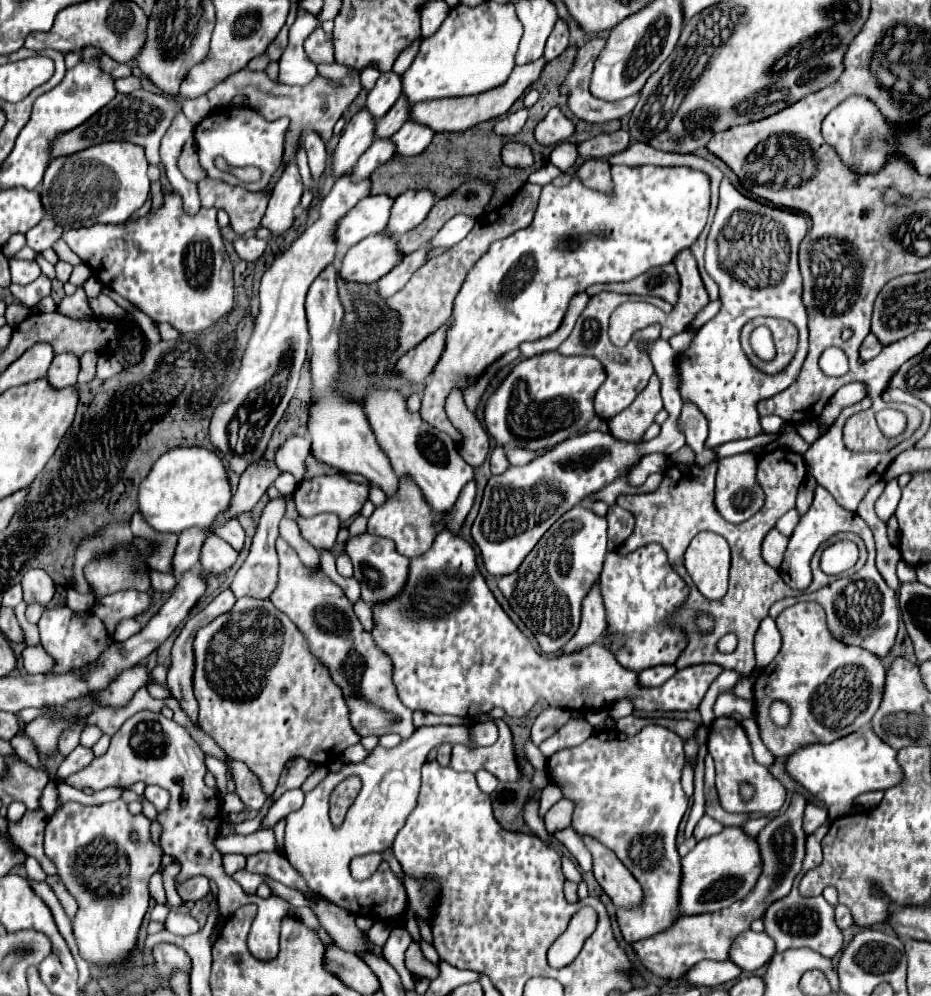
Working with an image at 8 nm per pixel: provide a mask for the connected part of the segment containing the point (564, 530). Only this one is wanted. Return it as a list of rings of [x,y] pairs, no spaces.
[[[584,505],[564,513],[526,555],[520,569],[498,579],[498,587],[510,601],[514,613],[534,633],[544,653],[558,653],[576,633],[580,605],[592,583],[598,579],[606,557],[608,521]]]

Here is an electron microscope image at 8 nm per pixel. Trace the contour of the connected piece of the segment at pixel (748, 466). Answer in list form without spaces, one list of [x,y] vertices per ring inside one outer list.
[[[738,453],[738,455],[724,457],[718,461],[714,505],[726,521],[740,523],[740,521],[750,519],[754,513],[758,513],[764,507],[764,497],[766,497],[764,489],[760,487],[758,477],[756,477],[756,455]]]

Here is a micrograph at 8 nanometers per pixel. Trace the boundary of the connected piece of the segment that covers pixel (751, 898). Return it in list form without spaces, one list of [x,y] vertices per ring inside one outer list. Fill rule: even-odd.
[[[794,795],[790,809],[782,817],[776,817],[774,821],[770,821],[758,833],[764,869],[762,869],[762,875],[760,875],[756,887],[750,891],[750,895],[746,899],[742,899],[740,903],[734,903],[732,907],[728,907],[724,911],[714,911],[712,915],[680,917],[680,923],[676,923],[676,927],[672,927],[672,931],[664,931],[650,939],[632,943],[632,949],[634,949],[636,957],[640,959],[640,963],[644,965],[644,969],[648,969],[650,973],[654,973],[662,979],[676,979],[702,959],[712,959],[712,961],[728,959],[728,949],[732,945],[732,939],[738,933],[746,931],[754,919],[760,919],[764,915],[768,903],[782,899],[792,889],[792,881],[800,873],[802,859],[806,855],[806,833],[802,829],[804,807],[806,807],[804,797]]]

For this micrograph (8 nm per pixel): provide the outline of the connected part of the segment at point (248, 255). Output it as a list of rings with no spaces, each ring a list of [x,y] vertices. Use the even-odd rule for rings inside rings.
[[[242,237],[234,241],[234,249],[244,261],[258,261],[262,253],[266,251],[266,239],[256,239],[256,237]]]

